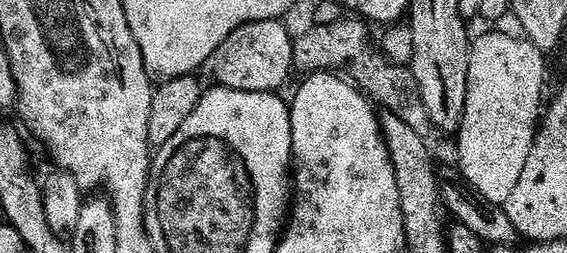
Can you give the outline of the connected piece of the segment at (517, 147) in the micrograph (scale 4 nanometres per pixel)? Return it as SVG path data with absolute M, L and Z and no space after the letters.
M488 32L477 40L475 37L471 45L466 110L458 129L463 183L486 202L501 206L518 187L542 123L540 103L544 100L546 56L531 40L516 36Z

